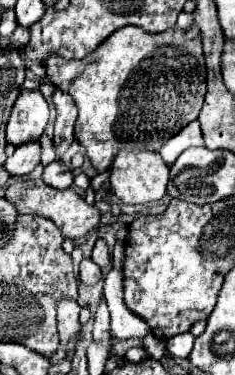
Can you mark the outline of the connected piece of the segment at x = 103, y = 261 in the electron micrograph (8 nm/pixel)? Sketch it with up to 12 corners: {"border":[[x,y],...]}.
{"border":[[97,239],[93,247],[93,261],[99,267],[111,263],[107,243]]}

